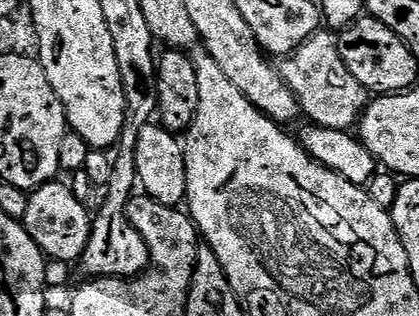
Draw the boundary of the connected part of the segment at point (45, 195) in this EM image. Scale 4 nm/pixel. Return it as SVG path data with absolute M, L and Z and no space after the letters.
M61 181L45 183L28 196L29 204L25 207L23 222L27 233L39 245L39 249L50 260L76 264L89 244L89 234L93 232L93 219L86 204L75 197L72 186L61 184Z

